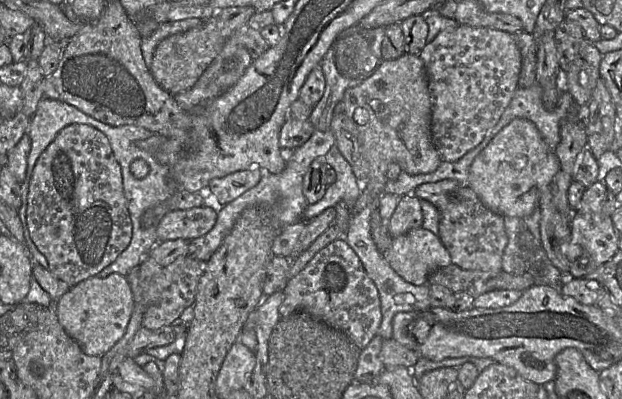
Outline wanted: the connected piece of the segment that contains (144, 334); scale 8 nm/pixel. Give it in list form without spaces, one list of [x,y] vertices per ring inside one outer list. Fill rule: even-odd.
[[[170,325],[156,330],[149,330],[142,326],[129,344],[127,357],[134,359],[148,349],[169,345],[181,335],[187,334],[187,330],[188,325]]]

